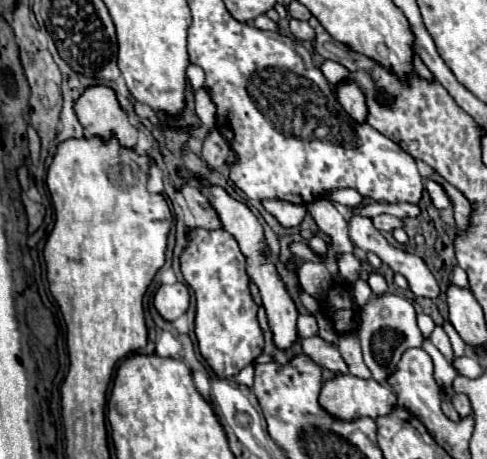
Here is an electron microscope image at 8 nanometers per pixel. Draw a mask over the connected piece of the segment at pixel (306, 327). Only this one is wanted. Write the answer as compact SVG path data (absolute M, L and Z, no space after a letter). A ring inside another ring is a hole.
M301 314L299 320L297 320L297 332L299 332L299 338L317 336L317 322L315 322L315 316L311 316L311 314Z

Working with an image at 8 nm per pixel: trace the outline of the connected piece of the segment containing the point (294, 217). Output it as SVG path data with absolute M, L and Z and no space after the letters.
M263 200L263 208L277 218L283 228L295 228L302 222L307 213L306 204L291 204L285 200Z

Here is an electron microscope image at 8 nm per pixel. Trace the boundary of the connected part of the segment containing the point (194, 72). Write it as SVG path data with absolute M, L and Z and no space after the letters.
M191 64L191 66L187 68L187 78L189 78L193 90L199 90L199 88L205 84L205 72L203 72L203 68L197 66L197 64Z

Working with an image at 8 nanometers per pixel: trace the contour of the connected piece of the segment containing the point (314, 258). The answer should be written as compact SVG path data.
M293 242L293 244L291 244L291 252L293 252L295 256L303 258L305 262L321 262L321 260L323 260L323 258L317 256L315 250L311 250L309 244L305 244L305 242Z

